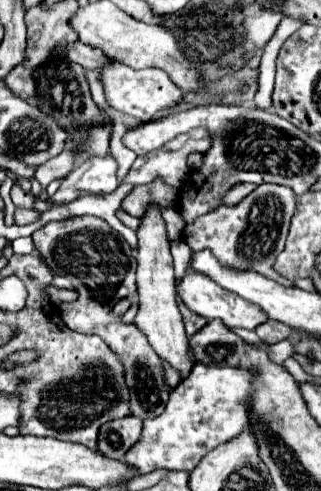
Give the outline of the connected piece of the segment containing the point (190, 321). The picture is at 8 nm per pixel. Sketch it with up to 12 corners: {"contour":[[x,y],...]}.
{"contour":[[178,298],[178,308],[186,334],[196,334],[208,320],[186,310]]}

